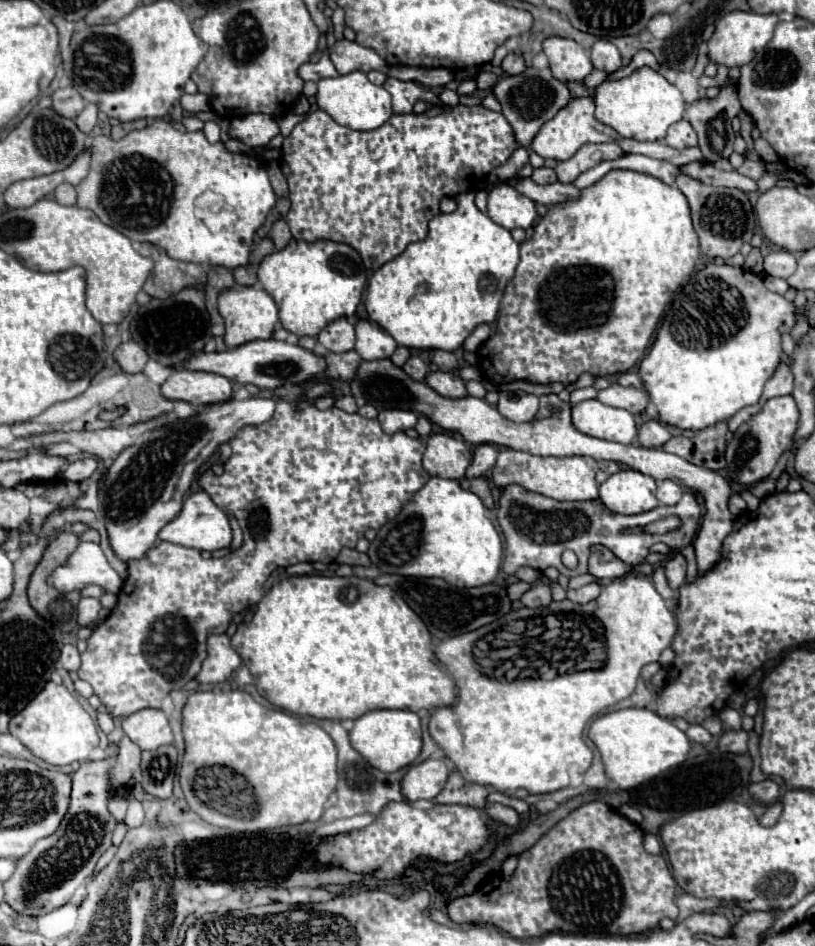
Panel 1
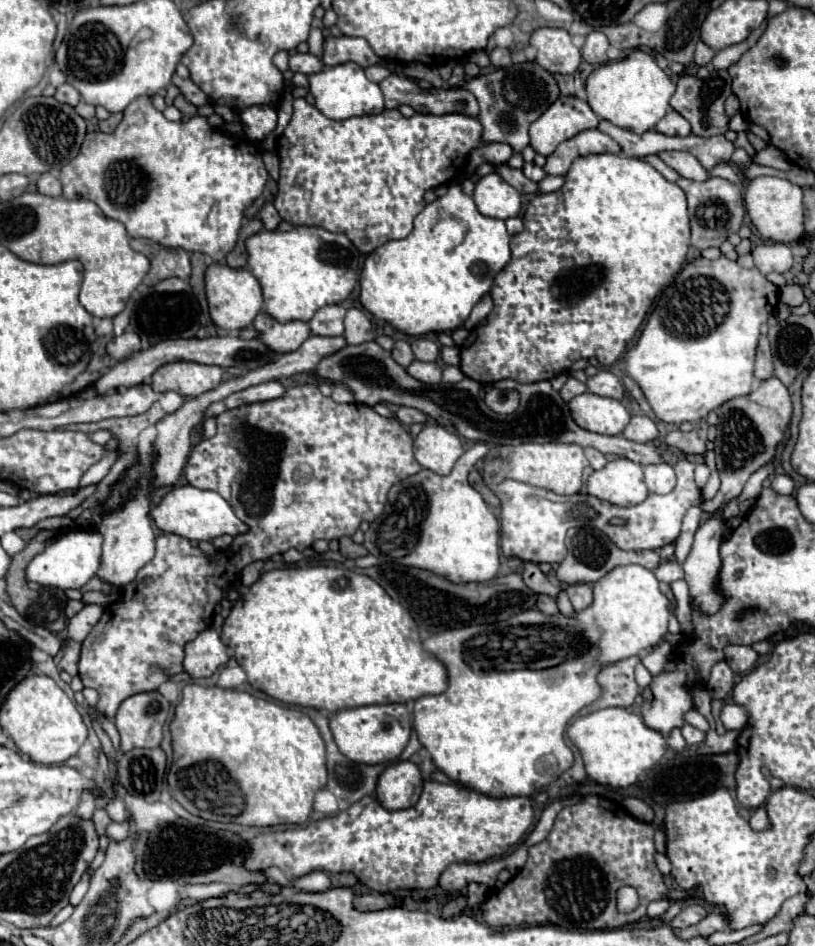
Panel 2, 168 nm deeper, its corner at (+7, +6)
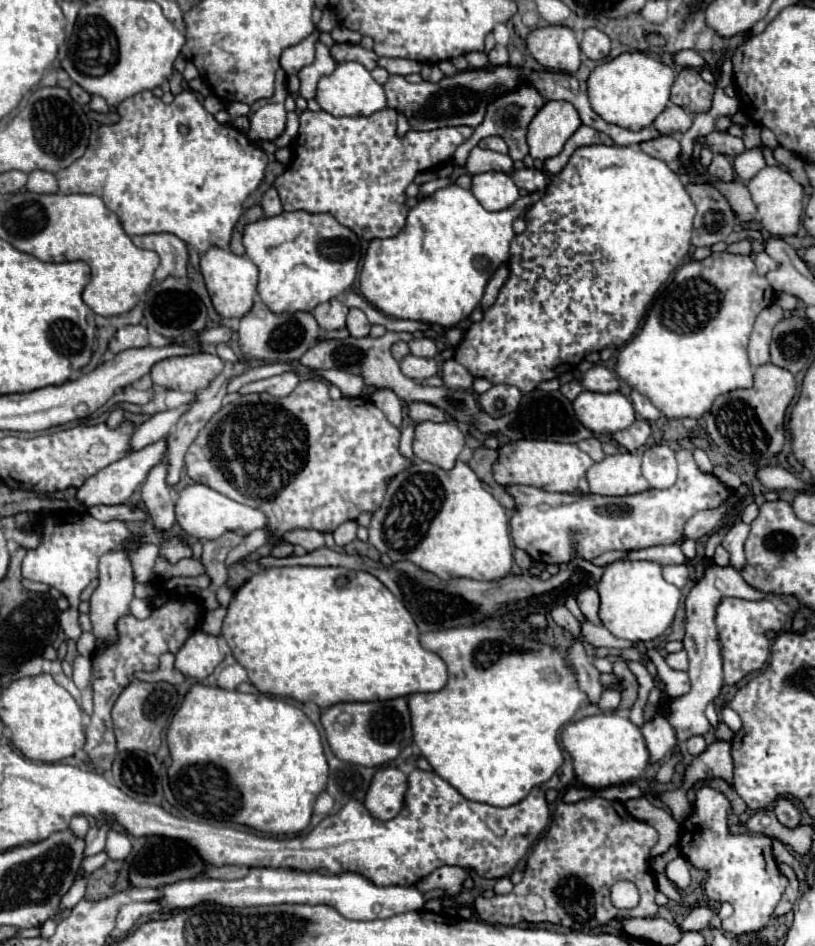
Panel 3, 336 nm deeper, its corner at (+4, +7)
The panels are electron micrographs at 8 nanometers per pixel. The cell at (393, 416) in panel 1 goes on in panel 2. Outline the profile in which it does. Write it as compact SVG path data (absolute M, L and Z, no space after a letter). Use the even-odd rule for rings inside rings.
M399 407L395 417L403 423L403 425L411 425L411 423L425 423L427 421L427 415L417 411L417 409L411 409L411 407Z

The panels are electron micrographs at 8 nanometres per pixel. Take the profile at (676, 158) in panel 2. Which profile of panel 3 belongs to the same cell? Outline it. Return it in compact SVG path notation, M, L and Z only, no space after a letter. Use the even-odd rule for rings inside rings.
M658 136L646 142L640 142L638 148L652 158L660 158L664 162L672 162L680 154L680 140L672 136Z

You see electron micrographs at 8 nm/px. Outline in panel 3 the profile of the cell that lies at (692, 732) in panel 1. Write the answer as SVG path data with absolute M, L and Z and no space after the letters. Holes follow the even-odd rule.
M692 736L688 742L686 742L686 750L692 754L692 756L698 756L706 750L706 740L702 736Z

